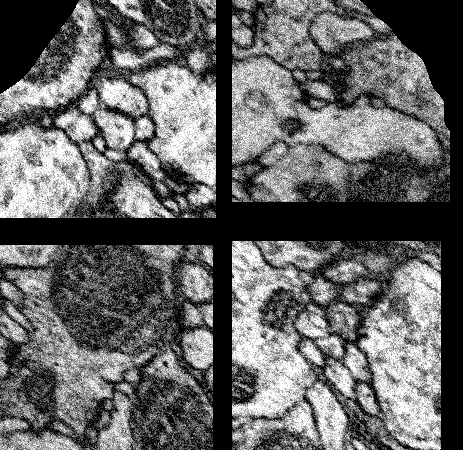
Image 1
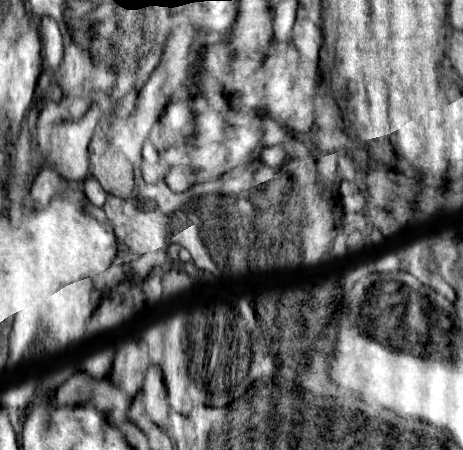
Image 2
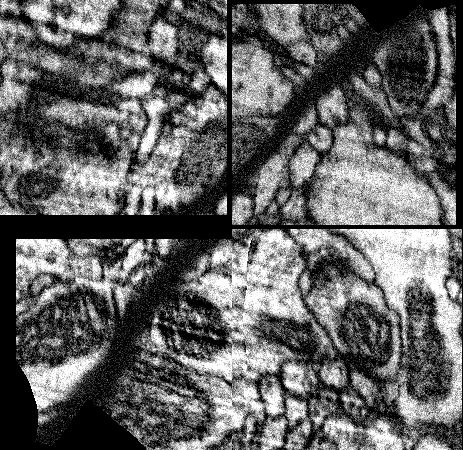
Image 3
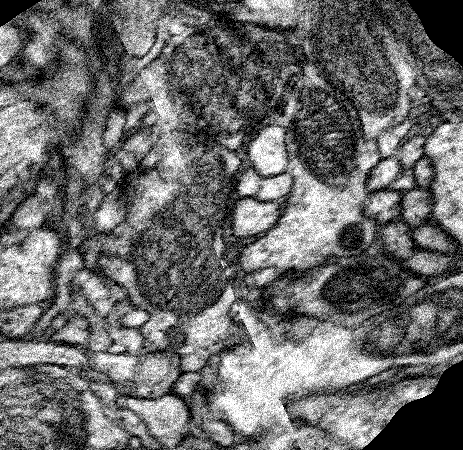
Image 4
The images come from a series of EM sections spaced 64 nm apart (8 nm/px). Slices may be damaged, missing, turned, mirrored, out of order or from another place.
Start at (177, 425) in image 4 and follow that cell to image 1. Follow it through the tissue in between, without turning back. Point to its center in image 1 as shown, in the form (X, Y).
(115, 92)

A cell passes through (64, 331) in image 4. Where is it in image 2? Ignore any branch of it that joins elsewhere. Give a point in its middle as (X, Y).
(179, 125)

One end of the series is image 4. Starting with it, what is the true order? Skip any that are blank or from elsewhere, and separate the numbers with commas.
4, 2, 3, 1

